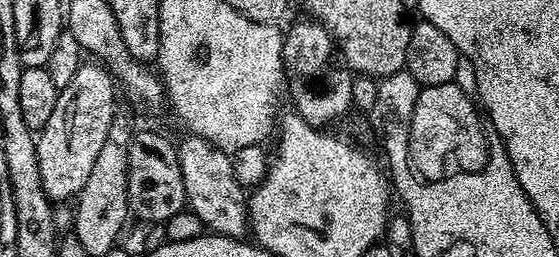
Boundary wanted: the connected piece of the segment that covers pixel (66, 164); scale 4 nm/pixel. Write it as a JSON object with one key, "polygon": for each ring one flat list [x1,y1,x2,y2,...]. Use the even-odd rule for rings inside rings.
{"polygon":[[83,62,80,70,60,89,56,98,56,110,52,118,37,133,36,158,40,162,40,182,44,182,44,194,51,202,70,202,88,182,92,165,111,139,116,127,114,107,118,96,114,93,114,80,106,68,98,64]]}

